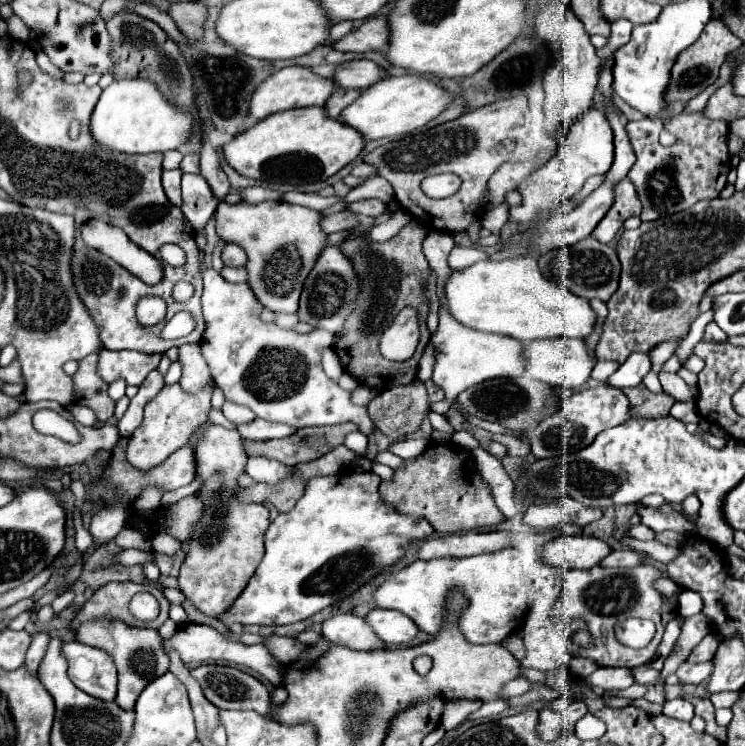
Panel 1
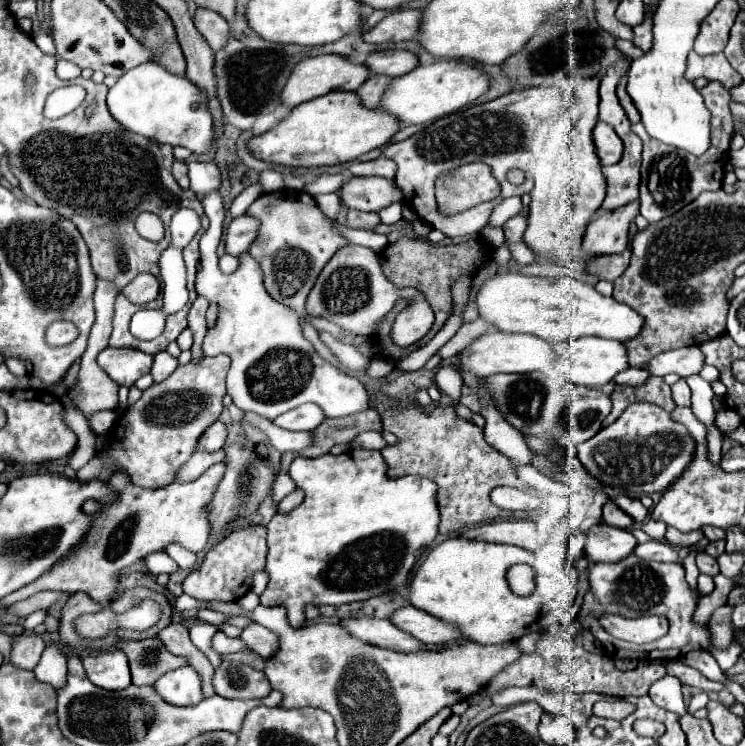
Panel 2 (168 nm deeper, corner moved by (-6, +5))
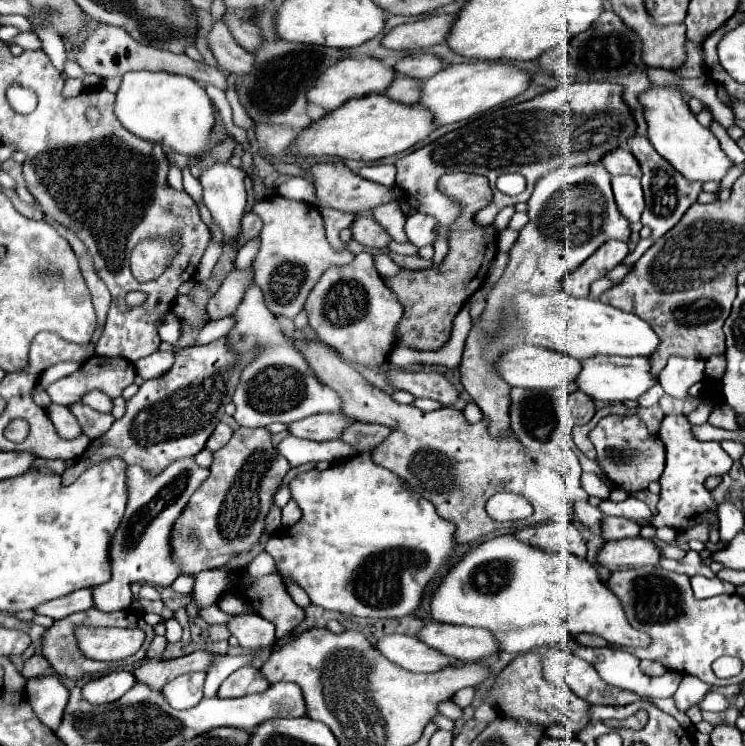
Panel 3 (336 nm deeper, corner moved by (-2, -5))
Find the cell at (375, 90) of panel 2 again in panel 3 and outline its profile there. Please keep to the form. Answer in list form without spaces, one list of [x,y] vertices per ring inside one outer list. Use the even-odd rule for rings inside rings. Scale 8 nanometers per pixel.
[[[398,76],[384,90],[384,96],[388,96],[394,102],[400,102],[400,104],[416,104],[418,98],[420,98],[420,80]]]

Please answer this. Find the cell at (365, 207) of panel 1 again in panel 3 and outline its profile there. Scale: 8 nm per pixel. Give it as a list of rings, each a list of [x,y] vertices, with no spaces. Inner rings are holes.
[[[342,162],[316,164],[316,166],[310,168],[310,174],[312,174],[314,186],[316,186],[318,210],[334,208],[334,210],[340,210],[340,212],[350,212],[350,214],[370,214],[374,208],[378,208],[386,202],[396,202],[398,200],[398,196],[392,192],[392,188],[380,186],[376,182],[360,178],[358,174],[350,172]]]

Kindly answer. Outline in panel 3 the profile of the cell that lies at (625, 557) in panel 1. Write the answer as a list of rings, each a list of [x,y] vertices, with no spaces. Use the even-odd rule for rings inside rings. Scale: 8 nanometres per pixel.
[[[688,550],[684,558],[680,560],[672,560],[672,558],[662,558],[658,562],[664,570],[672,570],[672,572],[680,572],[680,574],[686,574],[686,576],[694,576],[694,574],[702,574],[702,576],[714,576],[714,572],[710,570],[710,566],[702,566],[702,560],[700,560],[700,554],[698,552],[692,552]]]

